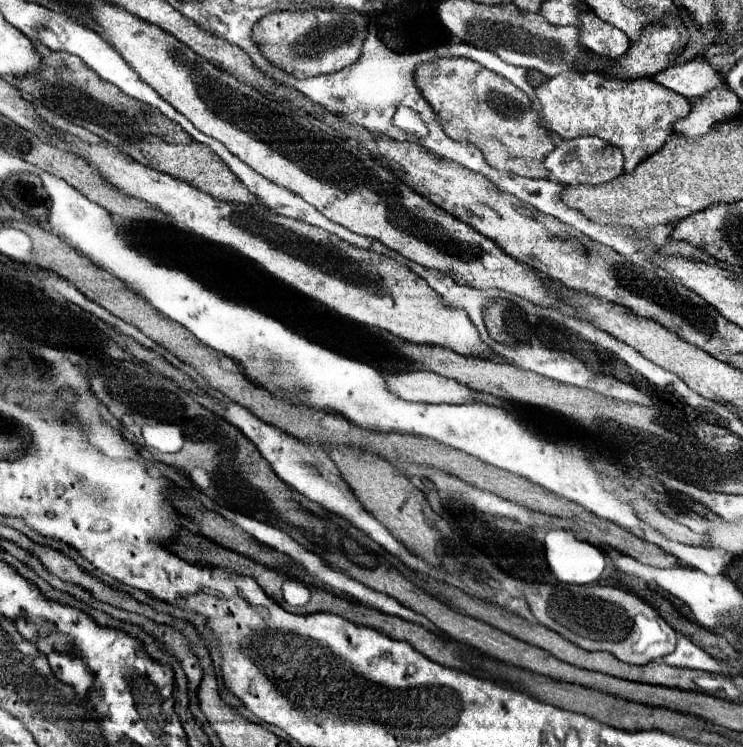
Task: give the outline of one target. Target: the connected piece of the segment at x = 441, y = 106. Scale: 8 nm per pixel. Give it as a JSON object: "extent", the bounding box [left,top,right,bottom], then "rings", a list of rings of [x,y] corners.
{"extent":[416,57,554,177],"rings":[[[442,57],[416,67],[416,87],[438,115],[444,133],[454,141],[468,141],[476,145],[482,151],[488,165],[522,177],[550,177],[550,173],[544,169],[544,157],[554,149],[554,143],[546,135],[546,129],[538,125],[540,115],[530,107],[530,99],[526,97],[526,93],[508,83],[504,77],[466,57]]]}

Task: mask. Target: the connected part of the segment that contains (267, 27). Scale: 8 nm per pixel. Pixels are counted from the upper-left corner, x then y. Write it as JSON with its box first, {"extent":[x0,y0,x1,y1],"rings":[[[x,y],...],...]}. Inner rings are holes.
{"extent":[252,9,366,79],"rings":[[[330,9],[310,11],[274,11],[264,15],[252,29],[252,41],[260,53],[276,67],[296,79],[336,73],[352,65],[362,49],[366,17],[362,13],[338,13]]]}

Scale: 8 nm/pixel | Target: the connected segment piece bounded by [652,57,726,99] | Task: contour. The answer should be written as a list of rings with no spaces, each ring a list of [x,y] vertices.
[[[696,57],[684,65],[672,65],[656,73],[652,79],[688,99],[700,97],[716,87],[726,87],[722,73],[716,71],[706,57]]]

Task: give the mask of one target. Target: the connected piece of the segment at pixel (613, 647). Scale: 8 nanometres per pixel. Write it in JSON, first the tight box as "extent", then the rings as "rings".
{"extent":[524,583,676,665],"rings":[[[530,583],[524,593],[538,623],[586,651],[608,651],[624,663],[646,665],[666,657],[676,647],[676,631],[652,605],[630,591],[612,585]]]}

